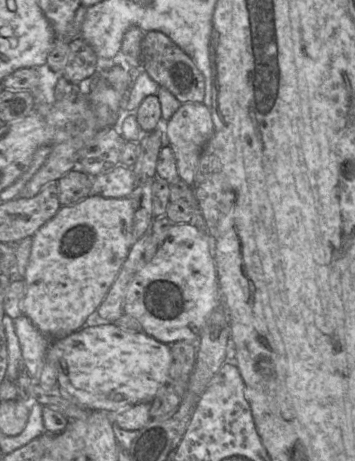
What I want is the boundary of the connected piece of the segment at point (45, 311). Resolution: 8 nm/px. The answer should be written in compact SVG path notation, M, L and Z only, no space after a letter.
M89 195L75 204L61 206L56 215L32 236L24 276L22 312L50 342L80 330L88 317L97 312L134 244L133 217L134 209L129 197Z

